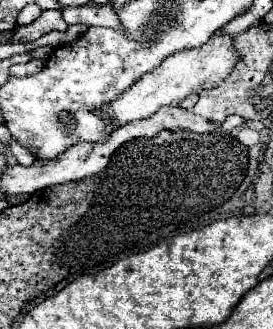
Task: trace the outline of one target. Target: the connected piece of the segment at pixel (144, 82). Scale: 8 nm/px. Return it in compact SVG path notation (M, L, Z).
M213 34L207 44L201 48L177 52L169 58L165 58L153 72L145 74L141 80L137 80L129 92L121 94L115 104L103 106L99 110L99 116L105 122L111 122L115 126L129 124L131 120L141 120L153 116L161 106L177 106L181 100L189 94L197 94L205 88L217 88L235 68L235 64L241 60L239 52L233 46L233 36L229 34Z

